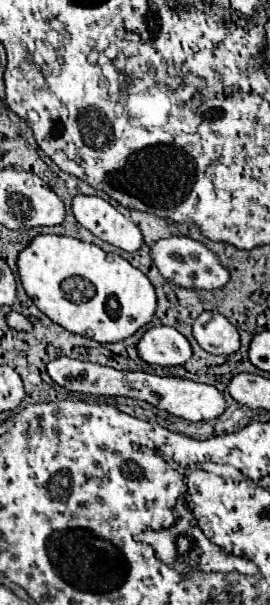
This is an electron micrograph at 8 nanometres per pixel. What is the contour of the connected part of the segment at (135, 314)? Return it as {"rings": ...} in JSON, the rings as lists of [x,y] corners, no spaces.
{"rings":[[[40,234],[18,256],[18,274],[32,302],[56,324],[68,332],[94,338],[98,342],[120,342],[136,334],[154,316],[156,294],[150,280],[118,254],[106,254],[102,248],[72,236]]]}

